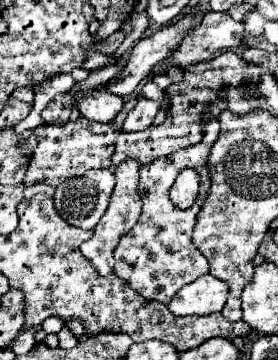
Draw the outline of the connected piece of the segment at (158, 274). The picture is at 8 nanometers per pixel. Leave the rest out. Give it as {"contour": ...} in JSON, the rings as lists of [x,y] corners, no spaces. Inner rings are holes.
{"contour":[[[211,119],[205,125],[205,137],[201,139],[201,143],[197,143],[185,151],[175,151],[173,155],[167,155],[165,159],[157,159],[157,163],[151,163],[149,167],[141,167],[141,171],[139,171],[141,173],[139,195],[143,199],[143,211],[141,211],[141,217],[135,223],[135,227],[121,237],[119,245],[115,249],[115,275],[121,277],[123,281],[127,281],[129,287],[133,287],[145,299],[169,303],[171,297],[183,285],[209,273],[209,263],[201,255],[201,251],[197,251],[193,247],[191,233],[195,227],[197,213],[199,213],[205,197],[209,195],[211,179],[209,179],[207,159],[209,159],[213,143],[217,141],[217,135],[219,135],[219,123],[215,119]],[[185,167],[193,167],[199,171],[201,185],[199,185],[199,197],[197,197],[195,205],[191,209],[181,211],[181,209],[173,207],[173,203],[167,197],[179,171],[155,171],[155,169],[185,169]]]}

